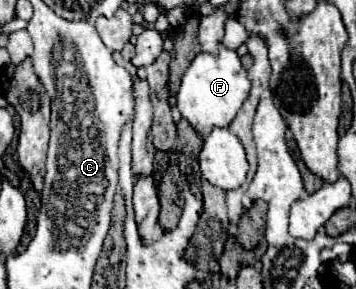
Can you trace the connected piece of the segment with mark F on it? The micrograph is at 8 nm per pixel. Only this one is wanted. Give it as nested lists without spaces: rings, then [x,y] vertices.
[[[220,45],[218,55],[200,53],[186,69],[180,89],[178,89],[178,111],[180,115],[194,127],[200,137],[206,137],[214,127],[228,127],[250,93],[250,79],[246,77],[246,69],[242,67],[236,51]]]

